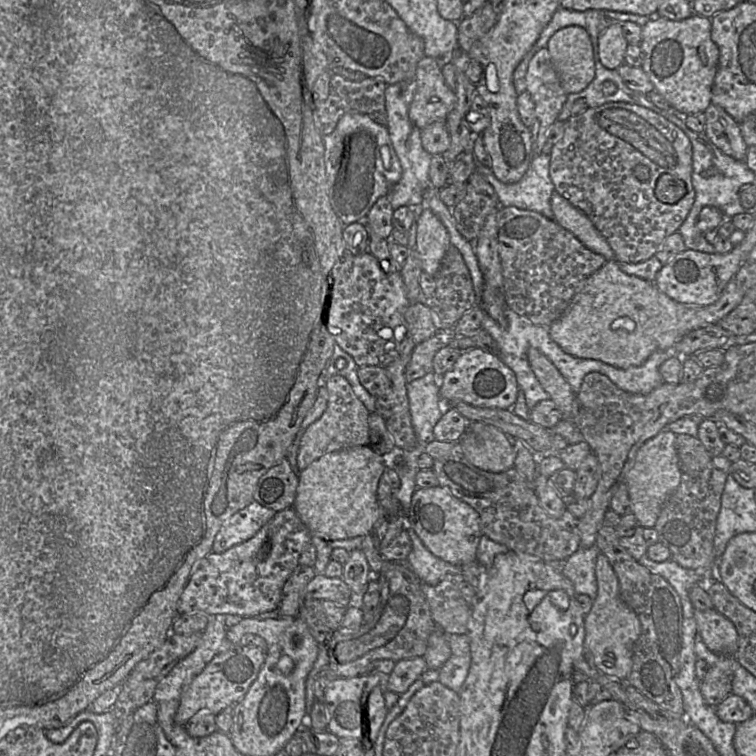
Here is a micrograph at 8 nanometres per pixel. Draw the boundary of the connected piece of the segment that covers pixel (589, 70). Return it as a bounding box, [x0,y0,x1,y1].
[548,25,595,94]

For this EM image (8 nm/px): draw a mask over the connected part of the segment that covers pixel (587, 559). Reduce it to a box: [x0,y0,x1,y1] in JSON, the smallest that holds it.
[560,545,600,602]

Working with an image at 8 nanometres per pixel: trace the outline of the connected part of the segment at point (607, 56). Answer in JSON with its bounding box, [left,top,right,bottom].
[598,22,629,69]

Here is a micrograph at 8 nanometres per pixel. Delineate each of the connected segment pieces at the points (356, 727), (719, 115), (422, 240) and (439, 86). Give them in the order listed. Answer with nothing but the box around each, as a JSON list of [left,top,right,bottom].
[[322,675,384,739],[703,103,748,161],[415,207,451,276],[409,57,456,129]]

